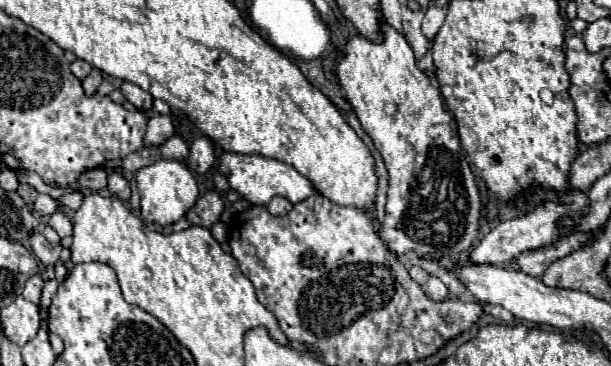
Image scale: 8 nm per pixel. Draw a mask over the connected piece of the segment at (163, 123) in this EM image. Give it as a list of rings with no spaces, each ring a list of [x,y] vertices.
[[[153,115],[147,123],[147,133],[145,133],[145,145],[161,145],[169,137],[173,137],[173,121],[171,115]]]

